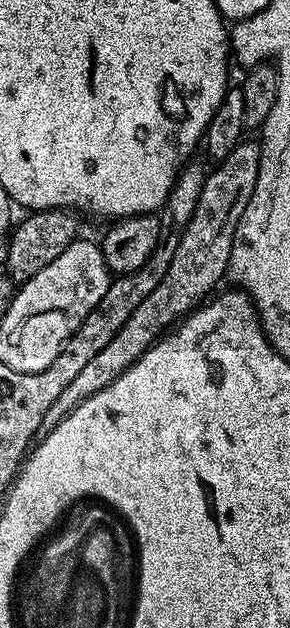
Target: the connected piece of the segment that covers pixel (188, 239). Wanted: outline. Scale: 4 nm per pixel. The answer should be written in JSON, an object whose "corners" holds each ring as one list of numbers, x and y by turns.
{"corners":[[241,141,226,158,213,166,216,167,213,171,209,170,205,174,202,193,198,193,198,205,194,205,190,225,186,225,182,241,178,241,178,249,174,249,174,258,170,261,170,269,166,269,166,277,158,281,158,286,150,294,142,297,138,309,134,309,134,313,126,317,126,325,122,325,122,329,114,333,106,349,101,349,84,366,82,373,78,373,78,377,74,377,74,381,70,381,70,385,62,389,62,394,54,400,54,405,46,409,46,417,42,417,42,428,58,426,78,404,106,389,106,385,113,383,130,364,138,361,138,357,142,357,146,349,153,347,161,335,175,327,188,312,201,306,217,290,216,282,228,275,234,233,254,193,260,168,259,142,248,142]]}

